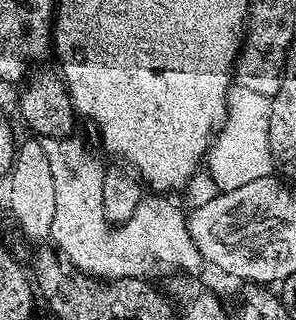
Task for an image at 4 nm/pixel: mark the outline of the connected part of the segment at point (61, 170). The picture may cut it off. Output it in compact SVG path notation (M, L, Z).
M73 135L62 140L44 138L41 140L44 152L50 160L51 174L55 186L55 216L49 238L54 241L59 256L77 272L102 281L120 279L154 279L156 275L168 275L178 271L196 273L204 262L189 233L187 214L173 203L169 196L152 193L143 196L129 221L118 227L114 217L106 213L102 197L102 173L98 171L98 161L88 153L87 145Z

